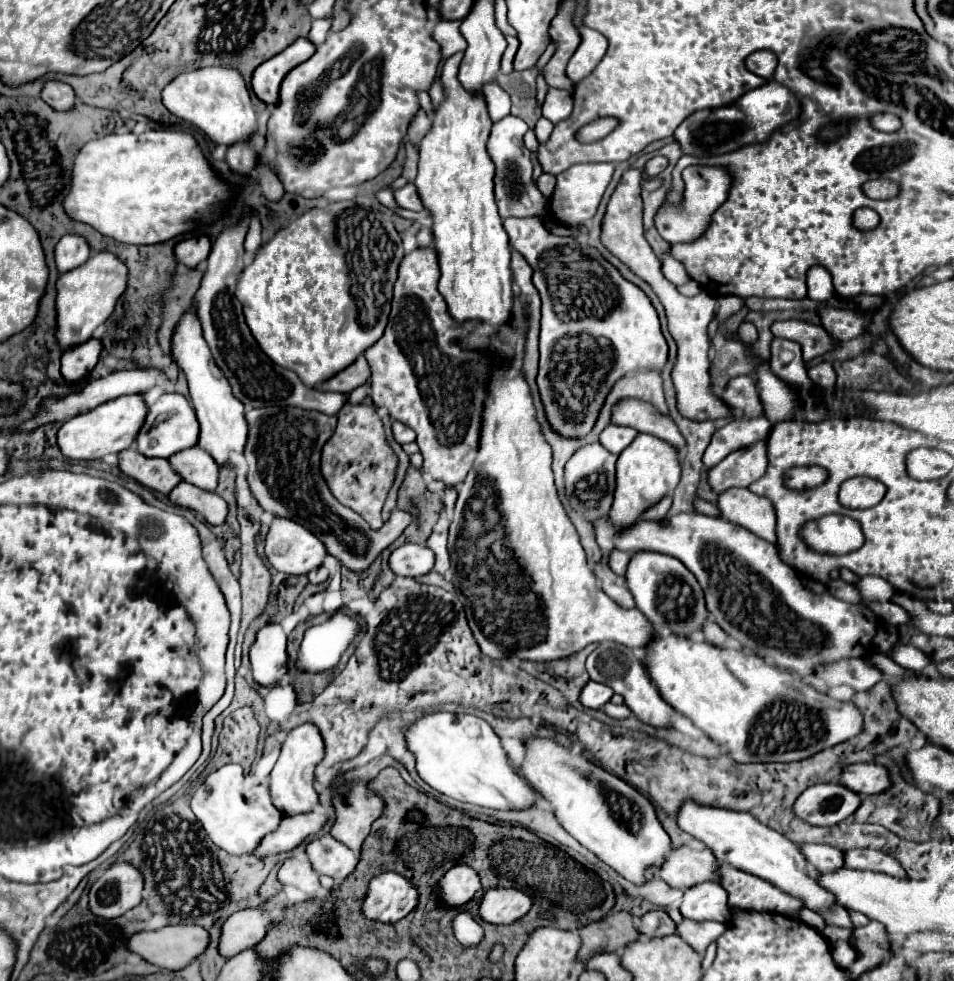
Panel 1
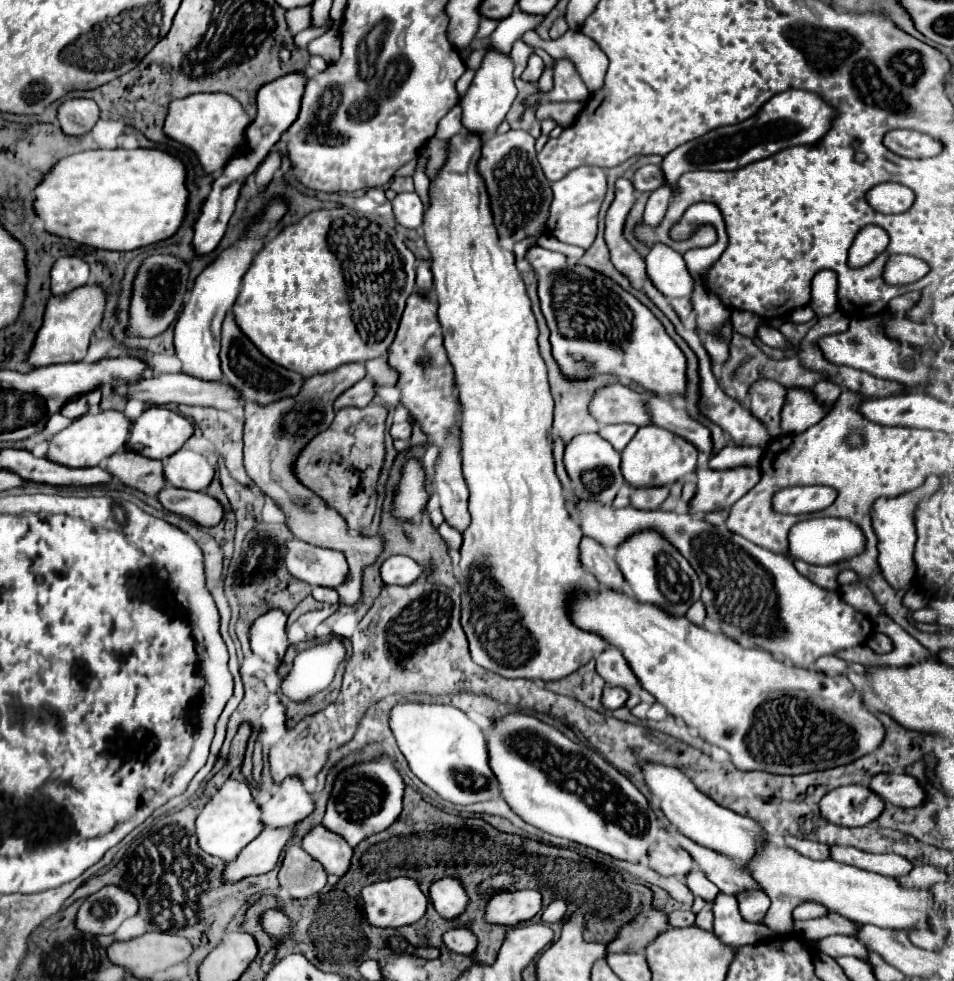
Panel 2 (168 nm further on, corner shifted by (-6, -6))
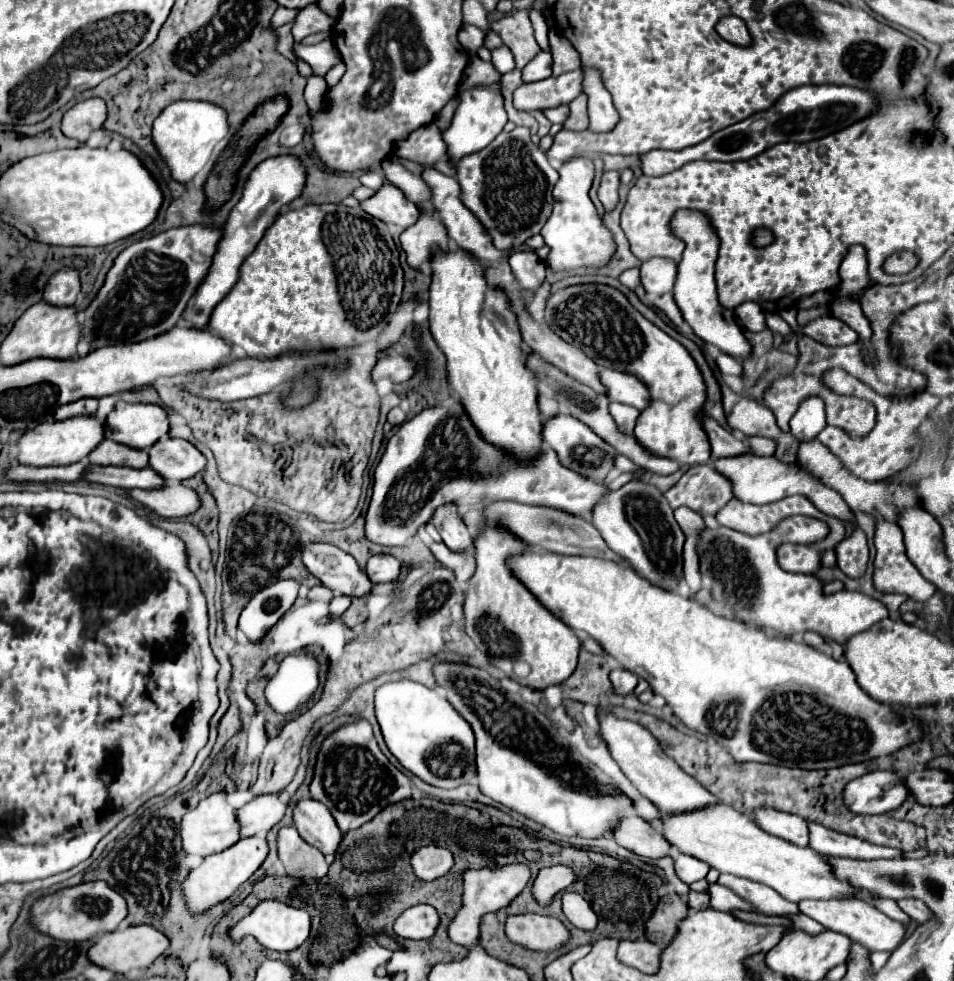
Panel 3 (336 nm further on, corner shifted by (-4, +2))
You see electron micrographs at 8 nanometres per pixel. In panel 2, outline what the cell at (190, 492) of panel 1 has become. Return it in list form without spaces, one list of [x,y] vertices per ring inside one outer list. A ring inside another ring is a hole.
[[[166,486],[164,490],[158,492],[156,498],[168,512],[194,520],[200,526],[216,526],[224,516],[222,506],[206,492],[192,492]]]

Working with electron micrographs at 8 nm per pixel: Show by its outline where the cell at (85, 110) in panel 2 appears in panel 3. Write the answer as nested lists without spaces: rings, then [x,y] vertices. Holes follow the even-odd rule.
[[[88,98],[74,104],[62,118],[62,132],[80,142],[88,140],[90,130],[100,128],[106,120],[106,104],[102,98]]]

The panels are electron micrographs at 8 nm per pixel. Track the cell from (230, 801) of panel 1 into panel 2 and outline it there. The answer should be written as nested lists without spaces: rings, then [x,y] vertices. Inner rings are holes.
[[[228,780],[196,818],[196,838],[200,848],[210,856],[216,856],[226,862],[236,860],[240,850],[248,846],[250,840],[254,840],[262,830],[264,826],[260,822],[260,808],[252,800],[250,788],[238,780]]]

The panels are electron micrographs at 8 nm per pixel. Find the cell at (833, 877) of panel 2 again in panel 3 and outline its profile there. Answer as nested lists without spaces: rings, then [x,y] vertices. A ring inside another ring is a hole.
[[[716,804],[716,808],[706,808],[706,812],[688,812],[688,816],[664,816],[662,820],[664,836],[674,844],[682,854],[694,856],[718,872],[734,874],[740,878],[750,878],[774,888],[782,898],[790,902],[800,902],[806,898],[812,900],[866,900],[872,902],[876,896],[852,886],[846,880],[834,876],[832,866],[824,854],[814,852],[812,848],[802,848],[792,842],[780,840],[764,832],[750,816],[736,812],[730,806]]]

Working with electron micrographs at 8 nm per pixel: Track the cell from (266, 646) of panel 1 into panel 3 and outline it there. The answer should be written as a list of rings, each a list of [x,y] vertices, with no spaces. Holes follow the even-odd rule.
[[[280,580],[254,596],[240,614],[238,628],[248,640],[260,642],[268,630],[282,618],[282,614],[294,604],[300,584],[296,580]]]

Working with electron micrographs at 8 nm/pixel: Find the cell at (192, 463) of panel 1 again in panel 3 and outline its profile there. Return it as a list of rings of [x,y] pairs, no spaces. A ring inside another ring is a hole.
[[[162,438],[150,448],[150,468],[156,470],[166,482],[182,482],[198,474],[206,466],[202,452],[180,438]]]

